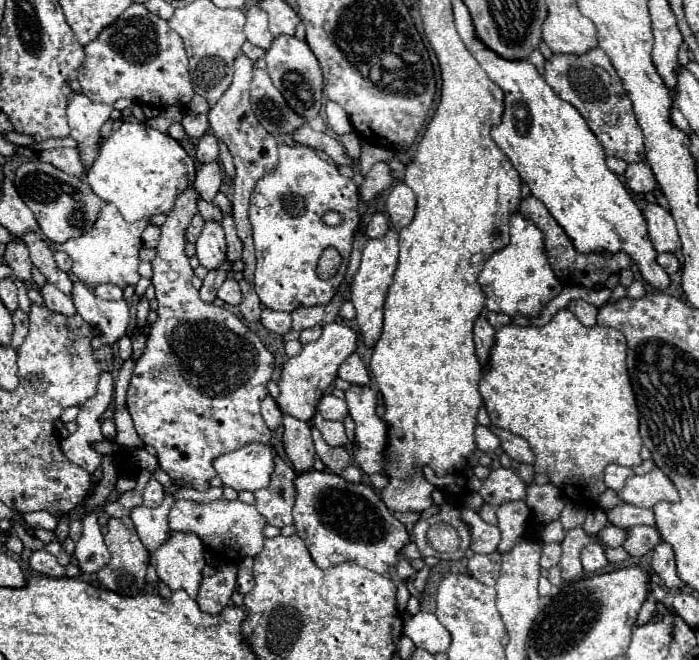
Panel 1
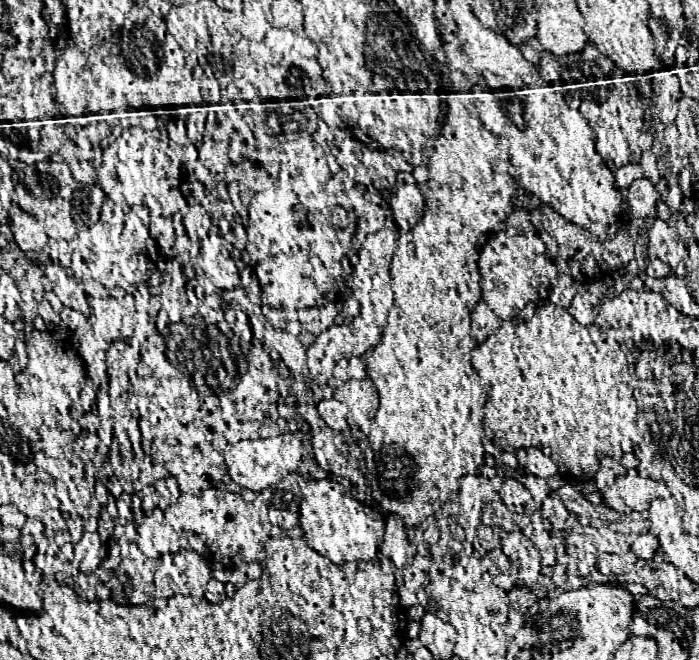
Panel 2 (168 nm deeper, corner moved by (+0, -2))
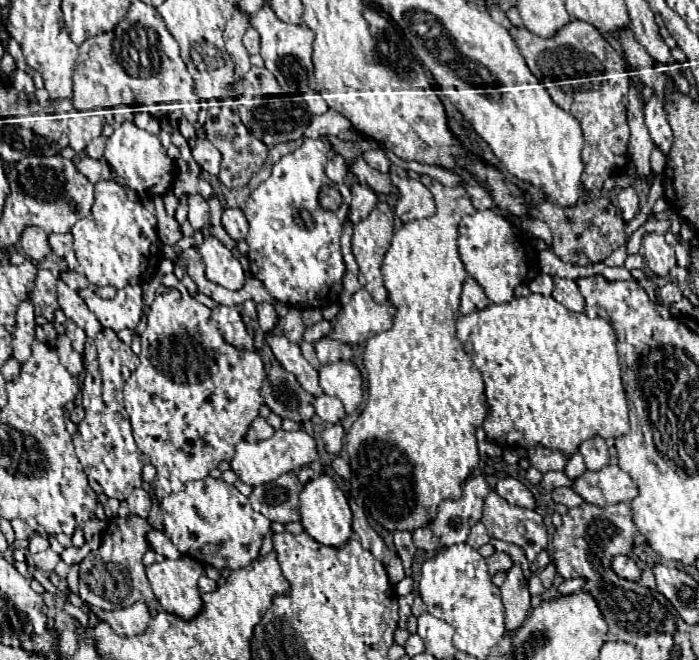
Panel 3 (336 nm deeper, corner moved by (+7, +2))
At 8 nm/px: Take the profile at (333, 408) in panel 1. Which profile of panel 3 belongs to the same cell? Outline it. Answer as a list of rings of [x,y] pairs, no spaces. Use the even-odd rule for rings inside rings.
[[[319,396],[315,400],[315,412],[317,416],[323,420],[323,422],[331,422],[331,424],[337,424],[339,420],[345,418],[345,410],[343,410],[343,404],[339,398],[333,398],[333,396]]]

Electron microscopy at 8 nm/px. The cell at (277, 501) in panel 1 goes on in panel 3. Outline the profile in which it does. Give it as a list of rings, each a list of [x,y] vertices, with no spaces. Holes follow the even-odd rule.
[[[287,472],[269,484],[253,488],[253,494],[261,502],[261,514],[271,522],[297,522],[299,516],[299,492],[303,484],[297,480],[295,472]]]

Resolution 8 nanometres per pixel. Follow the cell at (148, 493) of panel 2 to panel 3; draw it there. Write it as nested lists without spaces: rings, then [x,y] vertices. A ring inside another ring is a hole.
[[[137,488],[133,492],[133,498],[131,498],[131,514],[137,514],[141,518],[147,518],[149,514],[149,508],[151,508],[151,498],[149,494],[143,490],[143,488]]]

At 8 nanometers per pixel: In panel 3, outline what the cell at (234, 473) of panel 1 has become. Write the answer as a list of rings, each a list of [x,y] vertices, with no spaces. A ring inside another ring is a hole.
[[[275,430],[275,434],[267,440],[259,440],[259,442],[247,442],[241,440],[235,446],[235,456],[231,460],[231,470],[237,474],[237,478],[249,486],[257,486],[257,484],[267,484],[271,480],[277,480],[281,474],[287,472],[297,472],[301,466],[313,462],[317,456],[317,448],[315,448],[315,440],[303,432],[285,432],[285,430]]]

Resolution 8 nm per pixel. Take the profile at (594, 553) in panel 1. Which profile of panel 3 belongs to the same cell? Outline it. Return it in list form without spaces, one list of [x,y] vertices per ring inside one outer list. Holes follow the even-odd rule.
[[[613,556],[611,568],[617,576],[627,578],[627,580],[639,580],[639,576],[641,576],[641,570],[631,556]]]

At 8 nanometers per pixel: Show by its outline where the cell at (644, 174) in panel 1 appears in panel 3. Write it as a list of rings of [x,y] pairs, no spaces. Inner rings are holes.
[[[633,186],[623,188],[617,196],[617,206],[619,206],[625,222],[633,220],[639,214],[639,194],[637,194],[637,190]]]

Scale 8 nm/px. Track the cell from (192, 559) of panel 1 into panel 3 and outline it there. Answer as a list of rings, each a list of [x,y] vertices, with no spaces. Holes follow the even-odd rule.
[[[189,556],[177,560],[165,558],[147,568],[147,578],[161,608],[181,618],[193,618],[203,606],[197,588],[201,574],[204,566]]]

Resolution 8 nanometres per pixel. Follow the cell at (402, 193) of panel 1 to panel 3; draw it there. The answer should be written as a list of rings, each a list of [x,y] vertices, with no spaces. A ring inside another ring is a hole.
[[[401,178],[397,184],[399,196],[395,204],[395,216],[401,222],[411,222],[417,218],[427,218],[435,212],[435,202],[427,186],[423,186],[419,180]]]

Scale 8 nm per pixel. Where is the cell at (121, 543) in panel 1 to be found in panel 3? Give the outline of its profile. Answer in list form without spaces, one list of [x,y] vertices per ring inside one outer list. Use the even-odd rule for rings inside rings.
[[[131,515],[127,518],[113,518],[107,524],[107,534],[113,540],[113,562],[119,564],[119,566],[111,566],[113,568],[113,576],[111,578],[115,580],[115,590],[103,590],[99,594],[109,594],[109,596],[99,596],[97,592],[93,592],[85,584],[85,580],[81,580],[81,584],[79,584],[81,600],[85,600],[87,604],[91,604],[95,608],[101,608],[101,610],[127,608],[133,602],[145,602],[149,608],[153,608],[153,590],[151,590],[151,584],[149,584],[149,580],[145,576],[145,566],[141,564],[141,558],[143,558],[143,554],[149,548],[147,540],[143,538],[149,532],[149,524],[145,520],[139,516]]]

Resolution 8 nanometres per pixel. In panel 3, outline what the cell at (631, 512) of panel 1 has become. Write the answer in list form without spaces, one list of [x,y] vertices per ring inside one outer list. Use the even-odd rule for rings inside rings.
[[[555,488],[553,492],[551,492],[551,498],[553,498],[553,502],[557,502],[557,504],[565,504],[567,508],[575,508],[575,506],[581,506],[585,500],[577,494],[577,492],[573,492],[571,488]]]

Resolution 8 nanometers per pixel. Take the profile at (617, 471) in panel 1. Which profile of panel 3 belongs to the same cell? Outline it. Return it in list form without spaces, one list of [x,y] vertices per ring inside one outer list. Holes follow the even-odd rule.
[[[595,436],[591,440],[585,440],[581,446],[579,446],[579,452],[585,460],[585,466],[587,470],[591,472],[597,472],[601,470],[603,466],[609,464],[609,452],[607,452],[607,444],[603,438]]]

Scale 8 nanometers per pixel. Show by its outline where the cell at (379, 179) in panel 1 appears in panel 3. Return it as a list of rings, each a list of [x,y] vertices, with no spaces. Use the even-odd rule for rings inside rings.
[[[367,150],[367,152],[361,154],[361,158],[363,158],[371,168],[375,168],[375,170],[379,170],[379,172],[383,172],[383,174],[389,172],[389,160],[387,160],[387,156],[385,156],[383,150]]]

